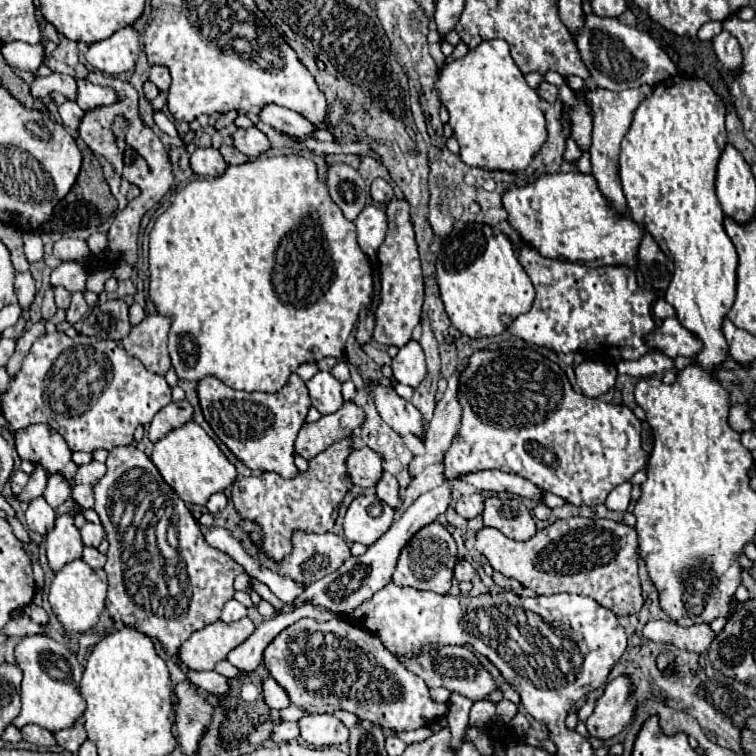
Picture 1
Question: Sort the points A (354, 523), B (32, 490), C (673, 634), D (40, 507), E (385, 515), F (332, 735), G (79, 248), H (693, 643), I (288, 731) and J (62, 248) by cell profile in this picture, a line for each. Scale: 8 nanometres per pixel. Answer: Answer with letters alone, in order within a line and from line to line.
A E
B
C H
D
F
G J
I

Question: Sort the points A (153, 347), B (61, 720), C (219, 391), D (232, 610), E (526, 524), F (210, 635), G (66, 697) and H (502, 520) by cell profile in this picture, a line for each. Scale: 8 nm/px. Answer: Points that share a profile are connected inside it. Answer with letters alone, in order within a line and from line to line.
A
B G
C
D
E H
F

